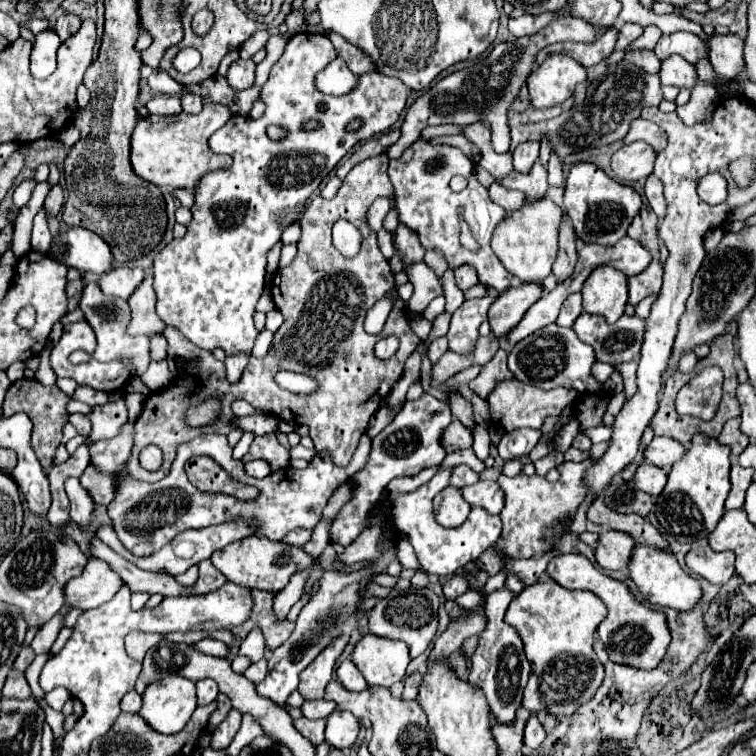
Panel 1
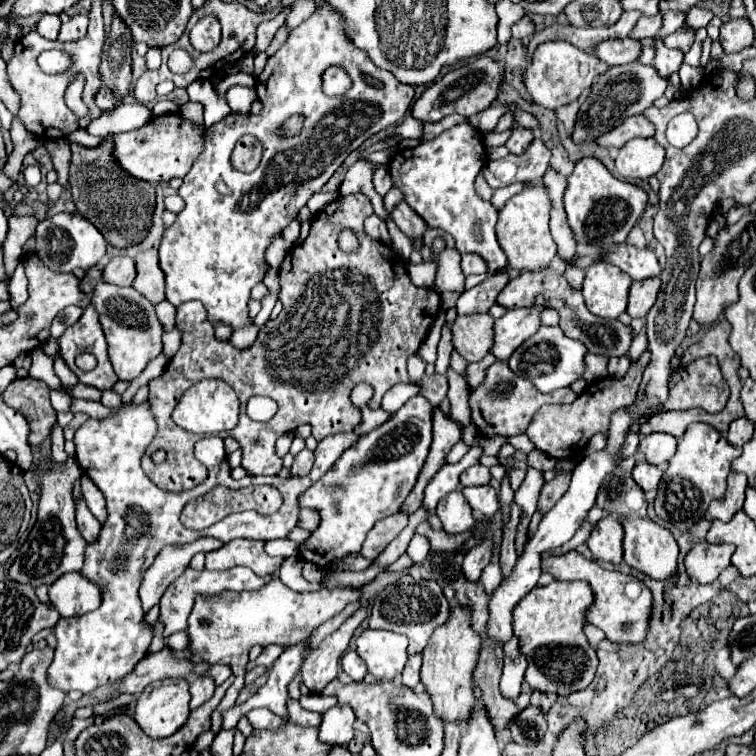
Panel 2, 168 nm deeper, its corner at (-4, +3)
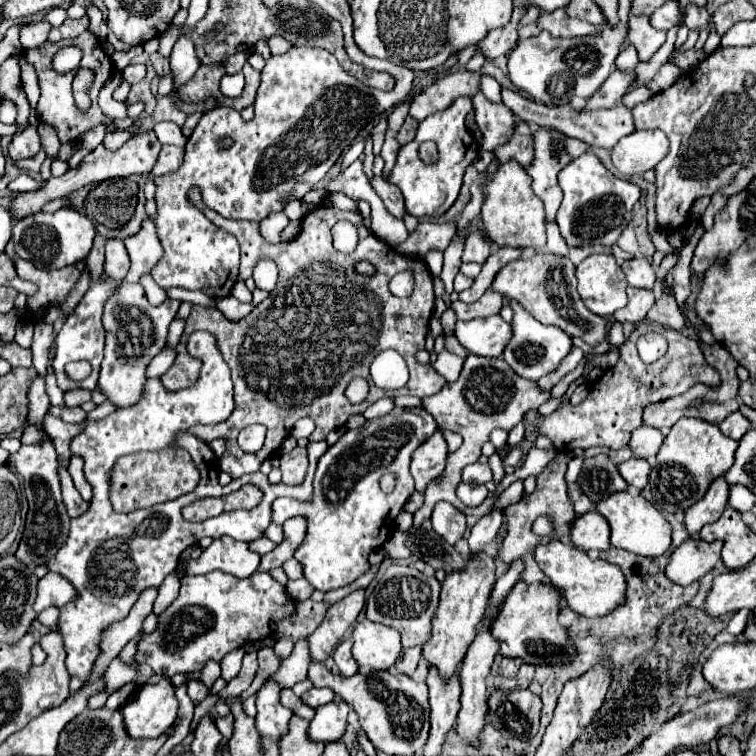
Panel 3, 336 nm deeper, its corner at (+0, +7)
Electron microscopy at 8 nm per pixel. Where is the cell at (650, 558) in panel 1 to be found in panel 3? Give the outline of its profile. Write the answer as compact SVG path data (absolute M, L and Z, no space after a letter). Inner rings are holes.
M615 492L613 496L607 496L601 500L601 504L595 504L595 510L605 516L605 520L611 526L611 544L621 550L629 550L633 554L643 556L661 556L671 546L671 526L665 520L665 516L643 496L631 496L629 492Z

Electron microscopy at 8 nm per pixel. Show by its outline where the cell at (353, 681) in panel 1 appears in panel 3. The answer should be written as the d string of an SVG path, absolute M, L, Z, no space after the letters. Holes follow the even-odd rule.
M343 640L335 652L333 652L333 660L337 664L337 668L341 670L343 676L353 676L357 672L357 662L351 654L351 640Z

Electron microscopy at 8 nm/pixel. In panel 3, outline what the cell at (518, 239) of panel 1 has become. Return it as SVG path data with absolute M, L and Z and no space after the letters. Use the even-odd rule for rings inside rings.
M509 160L499 164L493 174L485 180L485 198L481 206L481 220L487 230L487 236L497 246L513 248L535 248L545 246L545 210L541 198L531 188L531 176L523 166Z

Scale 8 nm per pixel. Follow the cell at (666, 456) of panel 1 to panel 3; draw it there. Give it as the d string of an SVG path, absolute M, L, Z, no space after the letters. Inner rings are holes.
M651 426L635 428L629 440L629 448L633 450L633 456L643 458L643 460L653 460L661 444L663 444L663 434Z

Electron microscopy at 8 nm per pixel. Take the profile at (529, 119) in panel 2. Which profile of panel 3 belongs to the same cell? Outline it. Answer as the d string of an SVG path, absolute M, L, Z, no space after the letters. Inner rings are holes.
M481 74L481 92L491 100L491 102L501 102L501 86L489 74Z

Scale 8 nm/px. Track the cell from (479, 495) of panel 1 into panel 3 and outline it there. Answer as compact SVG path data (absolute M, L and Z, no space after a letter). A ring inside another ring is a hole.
M461 482L457 486L457 498L463 504L475 508L475 506L479 506L487 498L487 488L483 484L467 484L467 482Z

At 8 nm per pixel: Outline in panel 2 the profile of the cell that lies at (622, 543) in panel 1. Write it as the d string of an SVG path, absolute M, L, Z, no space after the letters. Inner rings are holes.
M605 516L591 532L587 546L593 552L595 560L619 564L623 560L621 556L621 536L623 528L621 522L613 516Z

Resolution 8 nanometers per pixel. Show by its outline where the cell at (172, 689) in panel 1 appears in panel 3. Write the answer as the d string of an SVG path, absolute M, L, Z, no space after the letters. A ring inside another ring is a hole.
M163 676L149 680L135 692L131 702L121 708L121 714L129 736L161 736L177 718L177 698L173 684Z

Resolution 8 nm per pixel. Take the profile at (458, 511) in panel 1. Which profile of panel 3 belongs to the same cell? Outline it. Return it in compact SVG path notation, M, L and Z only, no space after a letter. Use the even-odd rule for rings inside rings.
M439 502L433 510L431 516L433 522L433 530L443 536L445 542L455 544L459 538L465 536L467 532L467 520L465 514L459 512L455 506L451 506L449 502Z

